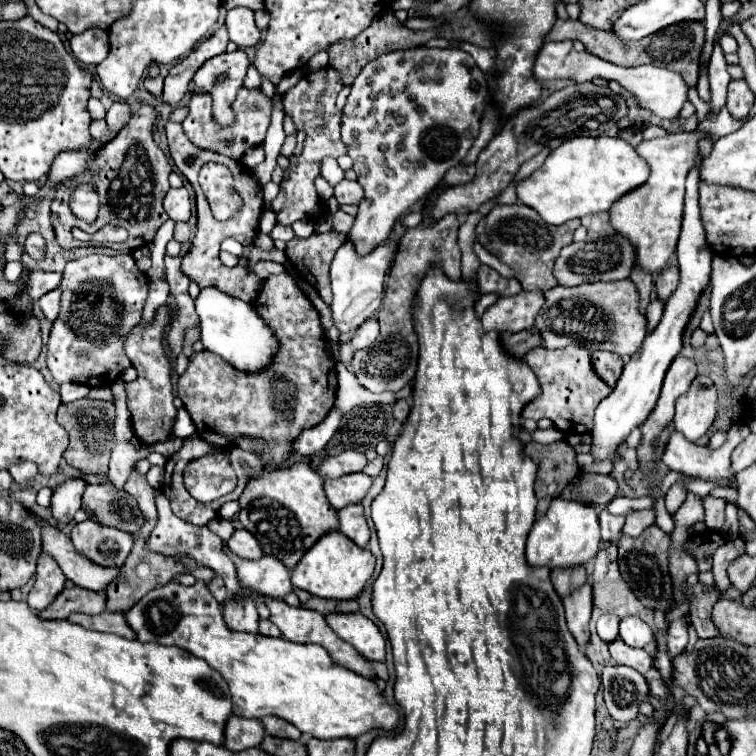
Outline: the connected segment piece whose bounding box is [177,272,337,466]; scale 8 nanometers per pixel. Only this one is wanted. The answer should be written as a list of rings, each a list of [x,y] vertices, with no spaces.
[[[289,272],[269,276],[267,280],[263,280],[263,286],[253,302],[253,308],[265,320],[265,324],[273,330],[279,342],[279,350],[275,358],[271,360],[271,364],[259,372],[249,374],[243,370],[235,370],[235,366],[221,360],[221,356],[201,350],[199,354],[193,354],[189,358],[187,370],[179,376],[177,394],[183,400],[187,412],[191,414],[195,422],[199,436],[205,442],[209,442],[211,446],[215,444],[215,448],[225,450],[225,448],[235,446],[235,440],[239,436],[259,436],[267,444],[271,444],[265,454],[267,464],[279,466],[291,454],[291,440],[295,440],[301,430],[317,426],[333,408],[335,392],[337,392],[337,368],[329,352],[329,342],[323,334],[319,310],[311,304],[311,300],[297,286],[295,278]]]

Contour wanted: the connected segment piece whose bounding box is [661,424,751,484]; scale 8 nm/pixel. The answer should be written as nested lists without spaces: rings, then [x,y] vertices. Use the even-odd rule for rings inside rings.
[[[733,424],[731,430],[727,432],[727,442],[719,450],[709,450],[705,446],[689,442],[681,432],[673,430],[669,440],[667,440],[667,446],[665,446],[665,452],[661,456],[661,462],[673,472],[681,472],[681,474],[687,474],[687,476],[693,476],[693,478],[701,478],[701,480],[719,480],[721,484],[725,484],[731,478],[731,474],[729,474],[729,464],[731,464],[729,456],[735,450],[735,446],[741,444],[749,436],[749,432],[751,430],[747,428],[747,424]]]

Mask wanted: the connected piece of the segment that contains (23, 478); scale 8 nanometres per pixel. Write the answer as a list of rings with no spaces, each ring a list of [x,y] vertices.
[[[15,462],[15,464],[11,464],[9,472],[11,472],[13,480],[15,480],[21,488],[29,488],[31,480],[37,476],[37,466],[31,464],[31,462],[19,462],[19,464]]]

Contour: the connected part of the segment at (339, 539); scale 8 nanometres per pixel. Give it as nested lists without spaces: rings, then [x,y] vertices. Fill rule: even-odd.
[[[341,530],[327,532],[323,540],[317,540],[305,554],[303,560],[293,568],[293,584],[295,588],[307,590],[319,598],[335,598],[335,600],[349,600],[357,598],[363,590],[365,582],[371,578],[375,570],[375,556],[369,550],[359,548],[353,540],[347,540]]]

